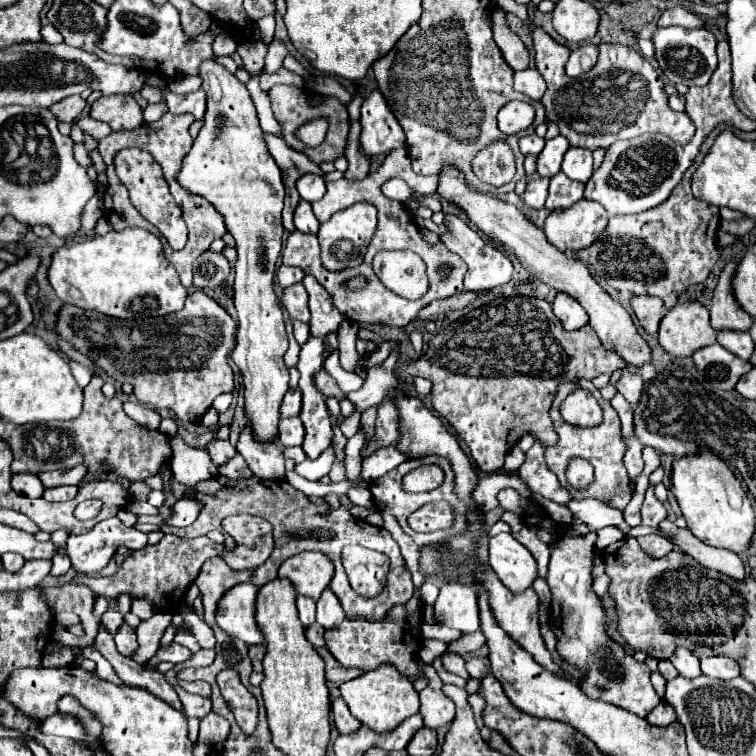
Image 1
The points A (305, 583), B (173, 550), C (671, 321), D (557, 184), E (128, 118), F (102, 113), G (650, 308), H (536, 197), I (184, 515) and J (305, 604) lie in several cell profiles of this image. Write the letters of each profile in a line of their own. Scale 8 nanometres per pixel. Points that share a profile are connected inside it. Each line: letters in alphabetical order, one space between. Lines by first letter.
A
B
C
D
E F
G
H
I
J

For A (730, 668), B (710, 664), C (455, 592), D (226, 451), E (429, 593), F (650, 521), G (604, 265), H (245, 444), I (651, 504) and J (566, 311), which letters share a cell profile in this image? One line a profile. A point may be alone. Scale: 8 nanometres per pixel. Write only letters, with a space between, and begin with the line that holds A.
A B
C
D
E
F I
G
H
J

